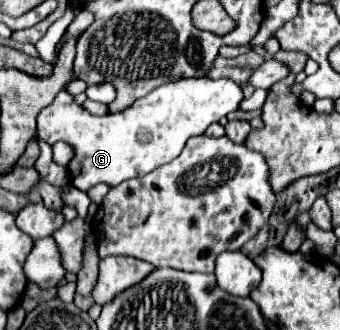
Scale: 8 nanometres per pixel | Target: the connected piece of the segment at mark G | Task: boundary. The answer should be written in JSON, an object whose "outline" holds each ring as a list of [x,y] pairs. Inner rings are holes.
{"outline":[[[179,79],[157,87],[121,113],[97,117],[77,105],[73,97],[61,89],[55,101],[41,109],[37,117],[37,137],[49,145],[58,141],[73,145],[75,157],[69,163],[73,187],[81,191],[97,183],[115,187],[125,179],[147,175],[173,161],[183,151],[189,137],[201,135],[211,123],[237,111],[241,101],[243,91],[231,79]]]}

